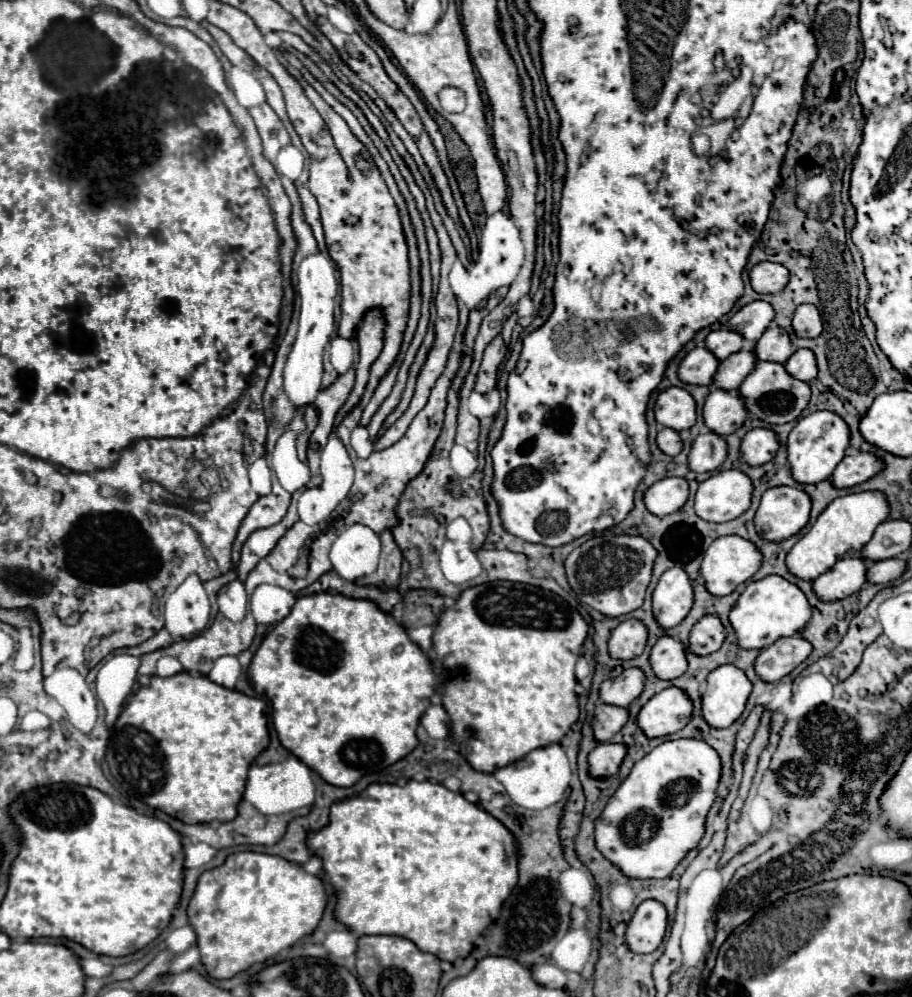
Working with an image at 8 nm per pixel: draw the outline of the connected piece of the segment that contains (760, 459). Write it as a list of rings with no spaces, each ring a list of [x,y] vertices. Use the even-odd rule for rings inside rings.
[[[752,429],[742,437],[740,443],[740,461],[758,467],[770,461],[770,457],[778,451],[776,433],[770,429]]]

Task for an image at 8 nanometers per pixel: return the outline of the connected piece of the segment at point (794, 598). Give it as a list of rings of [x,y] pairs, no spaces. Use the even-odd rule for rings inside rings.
[[[768,575],[746,585],[746,589],[730,609],[728,619],[742,649],[766,649],[782,637],[796,635],[810,621],[810,605],[804,593],[794,583],[788,583],[778,575]]]

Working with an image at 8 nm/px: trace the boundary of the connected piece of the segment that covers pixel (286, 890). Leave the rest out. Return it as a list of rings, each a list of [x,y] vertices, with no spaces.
[[[242,851],[228,855],[220,867],[208,869],[198,877],[186,915],[188,923],[196,931],[198,951],[206,973],[214,979],[228,979],[254,963],[262,963],[276,957],[276,953],[280,953],[282,949],[288,949],[300,939],[308,937],[322,919],[324,907],[326,891],[320,877],[306,873],[298,863],[290,863],[282,857]]]

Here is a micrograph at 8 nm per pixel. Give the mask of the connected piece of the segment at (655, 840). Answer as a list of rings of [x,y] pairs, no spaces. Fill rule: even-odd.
[[[664,741],[634,763],[630,775],[594,823],[596,849],[630,879],[664,879],[700,843],[706,813],[716,799],[720,757],[704,741]]]

